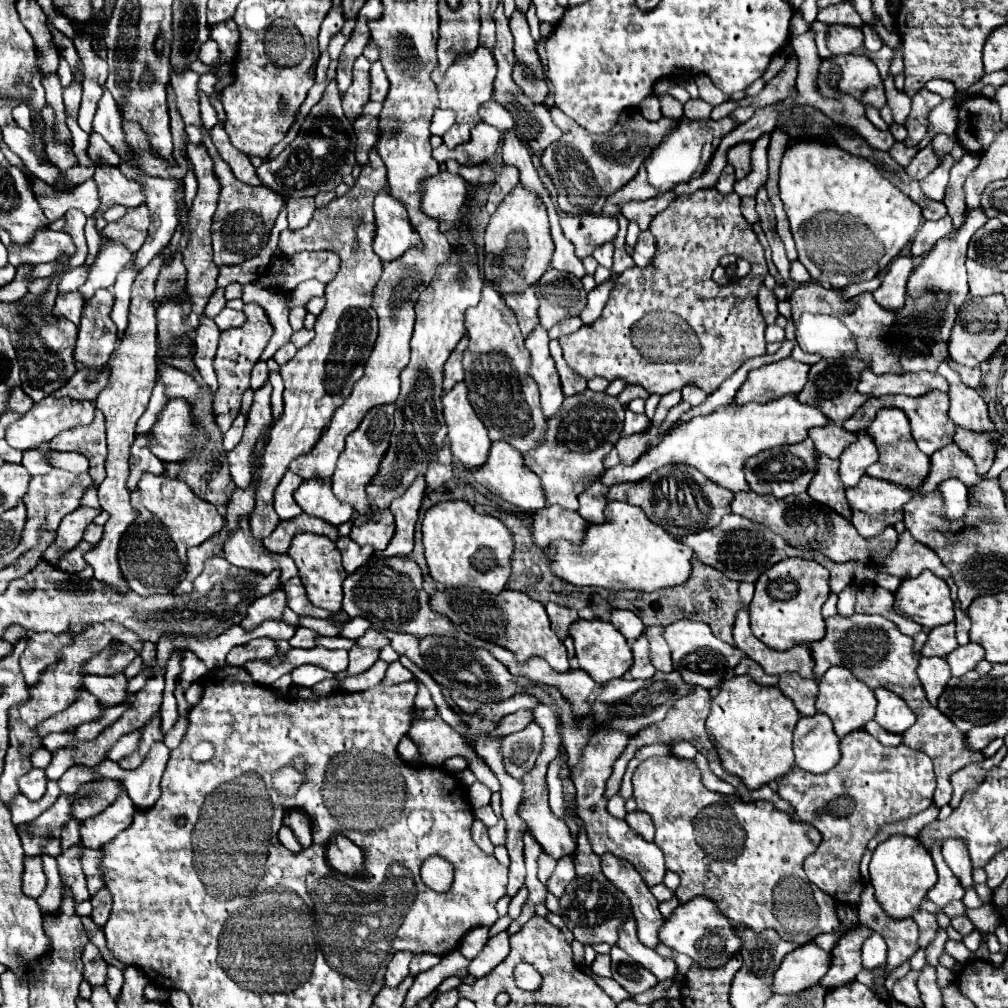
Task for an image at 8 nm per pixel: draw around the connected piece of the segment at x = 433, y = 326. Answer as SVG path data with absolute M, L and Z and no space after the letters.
M462 226L460 232L460 244L462 244L462 256L452 254L452 258L438 268L438 274L434 282L420 294L416 300L416 326L412 336L412 358L410 364L400 374L402 390L396 404L396 428L392 432L390 448L380 462L378 474L372 478L372 482L366 486L366 496L370 502L370 510L374 514L364 514L354 520L350 538L364 546L372 546L374 550L384 550L394 536L394 516L390 514L388 506L394 498L400 498L416 476L424 476L428 470L428 464L436 460L438 450L446 442L446 424L442 416L442 380L444 380L444 364L450 358L452 350L464 336L464 318L466 310L470 306L476 306L480 302L480 292L484 286L484 280L478 274L478 264L474 260L474 244L470 238L470 232L466 226Z

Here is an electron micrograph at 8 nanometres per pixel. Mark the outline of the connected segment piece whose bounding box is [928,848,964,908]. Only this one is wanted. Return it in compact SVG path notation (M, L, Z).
M932 848L930 854L932 854L932 860L934 860L936 872L938 872L938 882L928 892L928 900L932 900L934 904L938 904L940 908L944 908L946 904L950 904L954 900L962 900L964 888L960 888L960 882L956 880L956 876L948 868L948 864L944 862L940 848Z

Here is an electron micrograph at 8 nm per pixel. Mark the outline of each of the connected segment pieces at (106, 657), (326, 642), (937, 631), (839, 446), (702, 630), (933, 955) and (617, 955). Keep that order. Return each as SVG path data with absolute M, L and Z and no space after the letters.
M122 644L120 652L100 652L98 656L94 656L84 668L88 670L88 674L98 674L98 676L114 676L118 672L124 672L124 668L136 658L138 654L128 646Z
M318 636L318 644L328 648L328 650L336 650L336 648L344 648L344 650L350 650L354 644L352 640L344 638L344 636L334 636L334 638L326 638L326 636Z
M944 624L944 626L936 626L934 630L930 630L928 640L922 648L922 656L948 656L954 648L958 646L956 636L954 636L954 624Z
M826 424L820 428L810 428L808 436L812 438L818 452L824 452L830 458L838 458L846 446L856 442L856 434L844 430L836 424Z
M678 620L666 628L664 638L668 640L670 650L672 650L674 670L680 672L684 676L684 680L688 680L690 684L696 684L696 686L702 686L708 690L716 688L724 678L732 676L732 670L744 658L744 652L740 652L736 646L730 646L730 644L722 642L720 638L716 638L712 634L710 626L704 622Z
M940 928L940 932L938 932L938 936L936 936L936 942L932 942L932 944L926 948L926 960L928 960L928 964L932 964L934 968L938 966L938 958L940 958L940 954L944 952L946 940L948 940L948 934L946 934L946 930Z
M618 946L612 948L610 952L612 956L612 978L630 994L636 996L640 992L646 992L648 988L652 988L658 980L640 964L636 964L636 960L632 960L624 950L620 950Z

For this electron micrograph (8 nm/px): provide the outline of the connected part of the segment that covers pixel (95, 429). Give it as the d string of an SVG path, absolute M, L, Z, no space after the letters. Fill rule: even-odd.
M96 410L96 420L84 428L72 428L60 432L60 436L50 440L50 448L58 452L78 452L90 460L88 474L94 482L102 482L106 476L106 432L104 432L104 414Z

